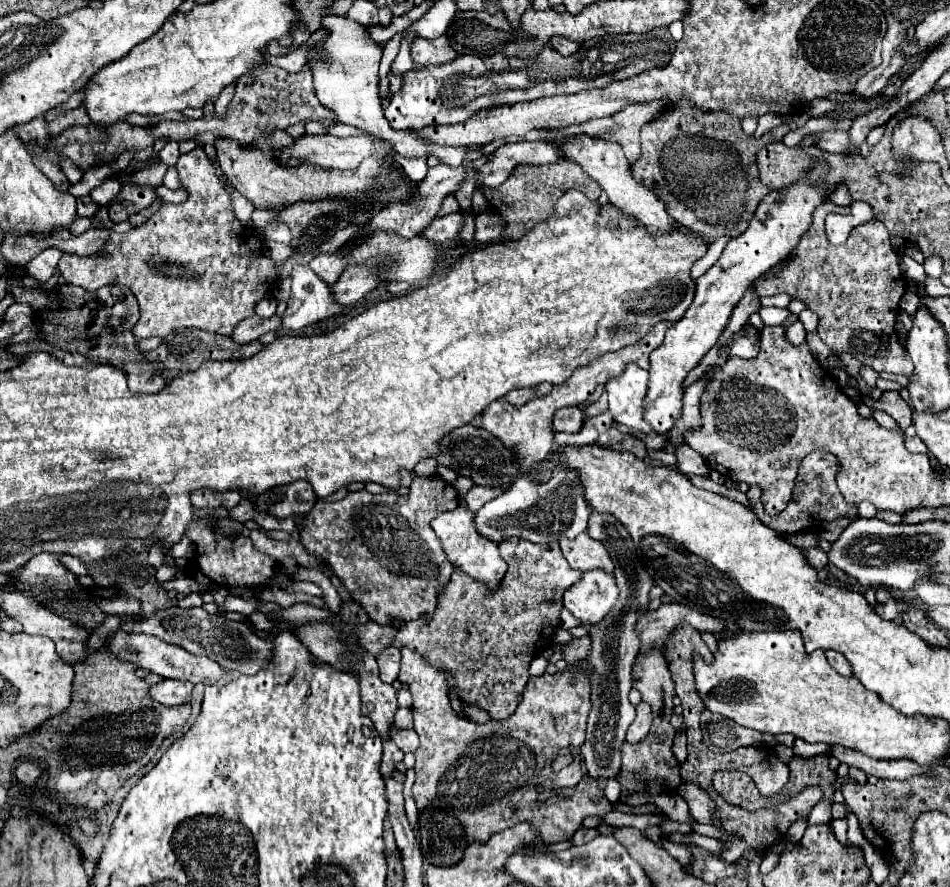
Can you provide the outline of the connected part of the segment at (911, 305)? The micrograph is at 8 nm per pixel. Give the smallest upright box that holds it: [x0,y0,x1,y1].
[900,292,922,314]

